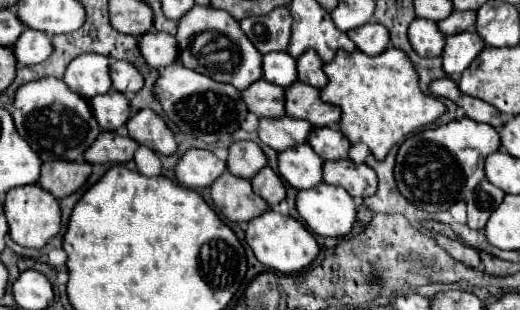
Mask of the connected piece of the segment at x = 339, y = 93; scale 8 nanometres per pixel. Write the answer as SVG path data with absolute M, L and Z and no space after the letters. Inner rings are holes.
M388 47L378 57L368 57L358 49L354 53L338 51L334 61L324 65L324 73L330 81L322 89L322 99L342 109L340 131L350 143L366 143L376 159L384 159L396 143L402 143L414 131L446 113L446 105L440 99L420 89L412 61L396 47Z

